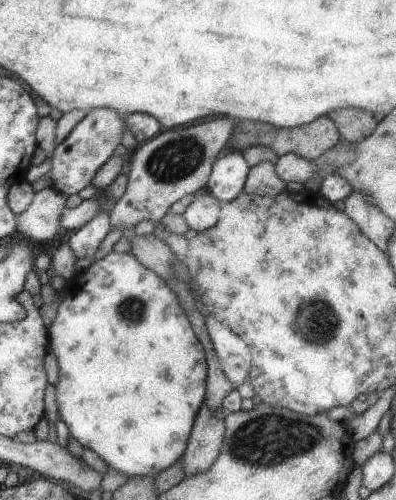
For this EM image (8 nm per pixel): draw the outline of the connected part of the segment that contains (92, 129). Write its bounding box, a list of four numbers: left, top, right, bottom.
[50,108,126,197]

